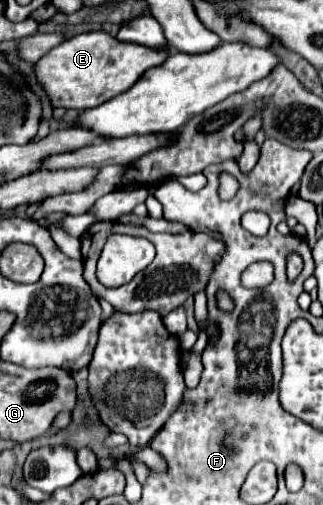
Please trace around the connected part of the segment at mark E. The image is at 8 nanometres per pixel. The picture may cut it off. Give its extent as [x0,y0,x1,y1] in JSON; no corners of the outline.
[37,32,169,110]

